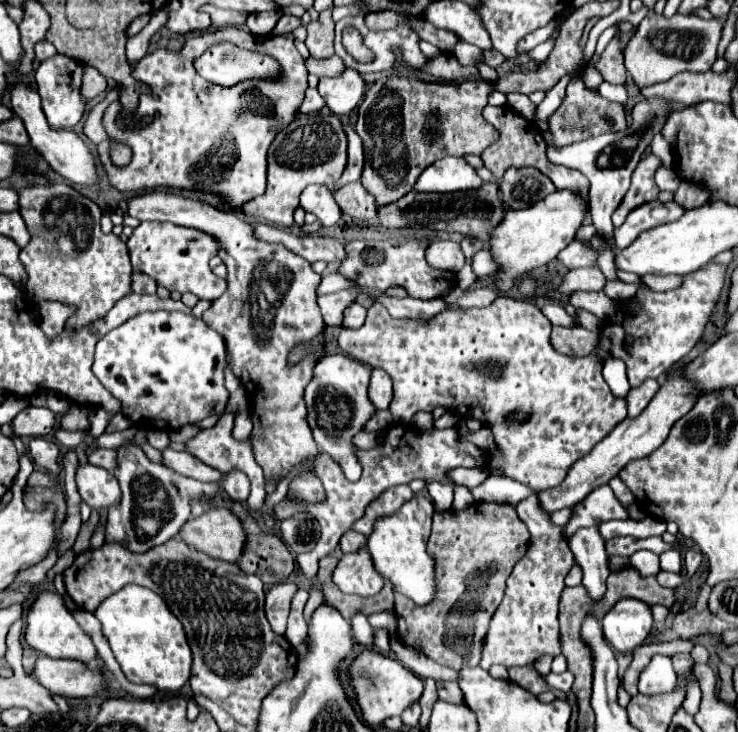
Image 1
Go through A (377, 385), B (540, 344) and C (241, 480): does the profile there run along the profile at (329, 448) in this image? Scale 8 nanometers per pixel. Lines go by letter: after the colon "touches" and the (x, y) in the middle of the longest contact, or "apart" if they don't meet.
A: touches (368, 391)
B: touches (357, 359)
C: apart

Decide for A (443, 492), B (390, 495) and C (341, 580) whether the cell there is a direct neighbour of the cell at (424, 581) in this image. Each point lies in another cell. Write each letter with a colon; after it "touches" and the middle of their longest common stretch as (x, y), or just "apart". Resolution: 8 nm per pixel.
A: touches (430, 500)
B: touches (388, 514)
C: touches (373, 563)

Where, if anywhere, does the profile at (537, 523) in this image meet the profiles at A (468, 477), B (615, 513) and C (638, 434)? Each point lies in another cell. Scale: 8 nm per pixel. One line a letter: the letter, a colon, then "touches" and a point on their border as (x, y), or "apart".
A: apart
B: touches (564, 534)
C: touches (541, 506)

